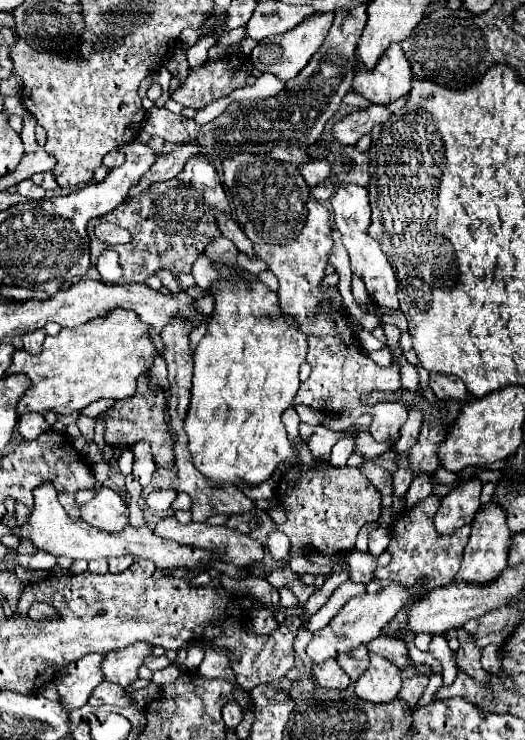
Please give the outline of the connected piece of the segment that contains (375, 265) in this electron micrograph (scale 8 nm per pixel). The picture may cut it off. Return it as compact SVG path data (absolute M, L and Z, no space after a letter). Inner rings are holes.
M339 186L335 196L331 198L331 206L333 206L333 214L335 214L335 226L337 230L343 234L343 246L347 248L349 256L351 256L351 270L353 274L361 276L365 286L367 286L367 294L371 296L373 302L381 304L391 309L399 308L399 300L397 298L397 278L395 272L387 260L387 256L383 254L383 250L379 248L379 242L373 240L369 236L369 224L371 224L371 208L369 208L369 198L367 198L367 190L363 186Z

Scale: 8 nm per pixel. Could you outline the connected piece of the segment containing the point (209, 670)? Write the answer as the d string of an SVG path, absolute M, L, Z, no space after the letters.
M211 646L205 648L205 658L199 666L199 674L203 678L219 678L219 680L227 680L231 684L235 684L235 678L231 674L231 666L227 662L227 654L219 654L219 650L211 650Z

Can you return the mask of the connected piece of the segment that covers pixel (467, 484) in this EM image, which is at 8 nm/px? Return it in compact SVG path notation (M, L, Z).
M469 478L443 496L435 514L435 528L439 534L449 534L463 524L471 524L475 512L481 506L481 486L483 482L479 478Z

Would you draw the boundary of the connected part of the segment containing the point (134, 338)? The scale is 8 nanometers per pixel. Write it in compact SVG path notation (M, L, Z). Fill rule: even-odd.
M115 308L77 328L63 328L57 336L47 336L39 356L17 350L5 374L21 372L31 378L31 388L17 404L19 414L45 410L69 414L83 410L99 398L119 400L135 394L137 378L149 372L157 354L147 324L135 312Z

